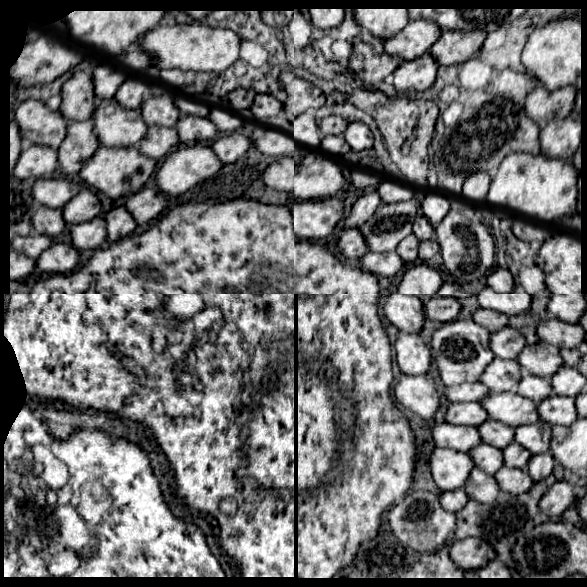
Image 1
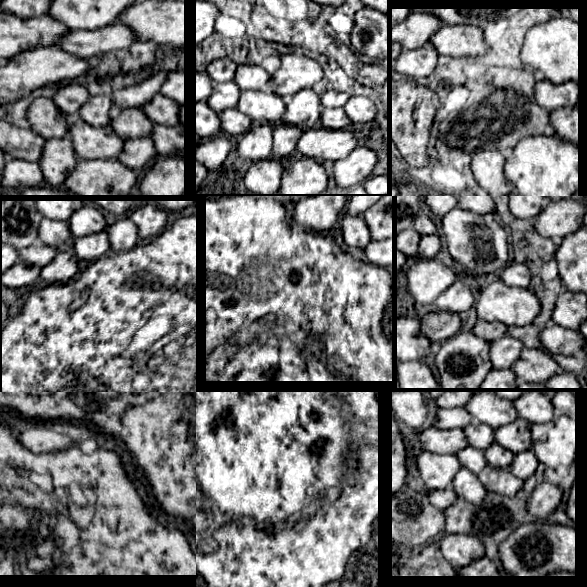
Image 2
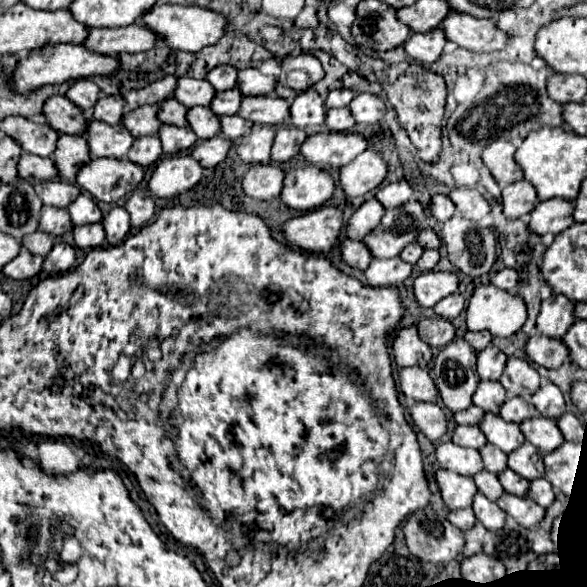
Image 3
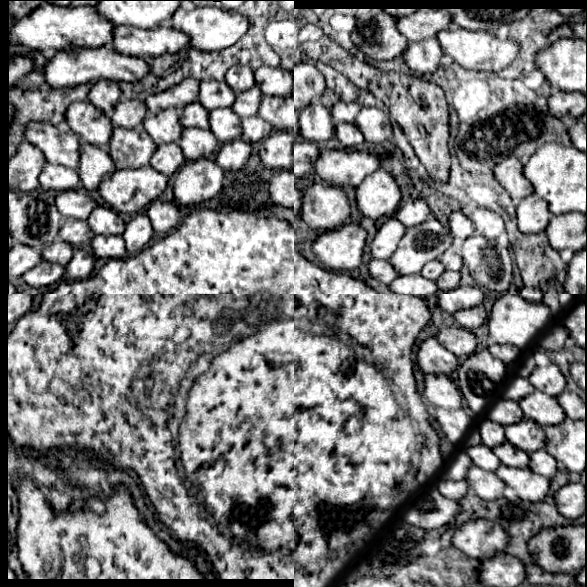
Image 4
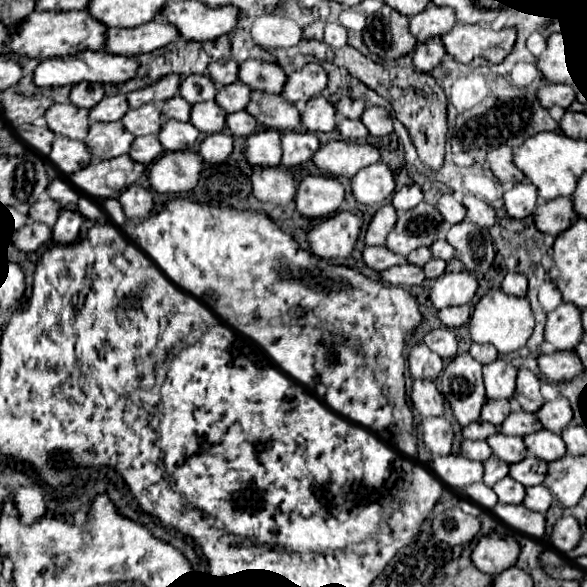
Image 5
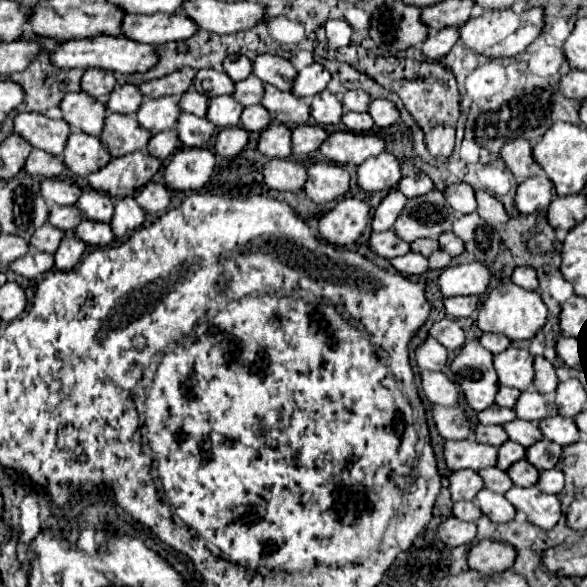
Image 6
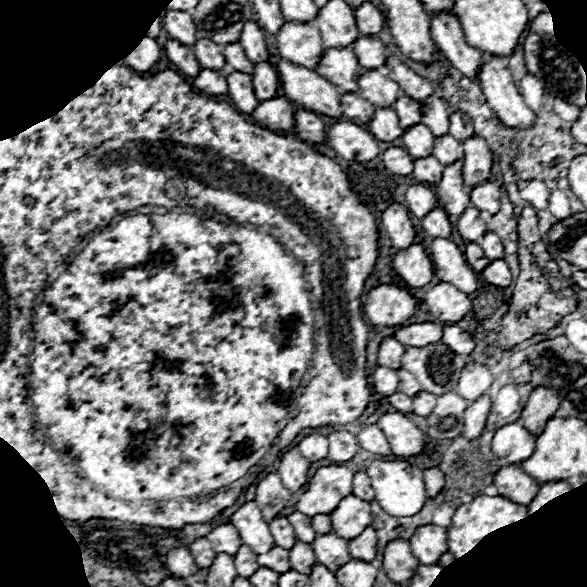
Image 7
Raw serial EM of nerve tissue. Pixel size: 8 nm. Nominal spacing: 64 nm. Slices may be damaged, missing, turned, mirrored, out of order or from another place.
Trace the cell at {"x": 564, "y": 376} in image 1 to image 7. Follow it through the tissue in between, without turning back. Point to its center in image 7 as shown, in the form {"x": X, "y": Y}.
{"x": 356, "y": 577}

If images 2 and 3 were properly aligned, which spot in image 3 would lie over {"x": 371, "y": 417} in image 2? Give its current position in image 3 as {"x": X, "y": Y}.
{"x": 388, "y": 416}

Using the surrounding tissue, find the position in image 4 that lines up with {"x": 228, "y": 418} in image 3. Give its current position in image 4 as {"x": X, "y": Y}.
{"x": 255, "y": 412}

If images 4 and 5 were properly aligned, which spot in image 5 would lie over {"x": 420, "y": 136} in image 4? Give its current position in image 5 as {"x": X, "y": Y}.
{"x": 415, "y": 130}

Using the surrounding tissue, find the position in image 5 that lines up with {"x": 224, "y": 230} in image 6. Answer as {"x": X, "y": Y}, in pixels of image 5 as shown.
{"x": 212, "y": 241}

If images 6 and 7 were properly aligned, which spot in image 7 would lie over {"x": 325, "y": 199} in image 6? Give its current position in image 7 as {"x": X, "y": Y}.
{"x": 396, "y": 270}

